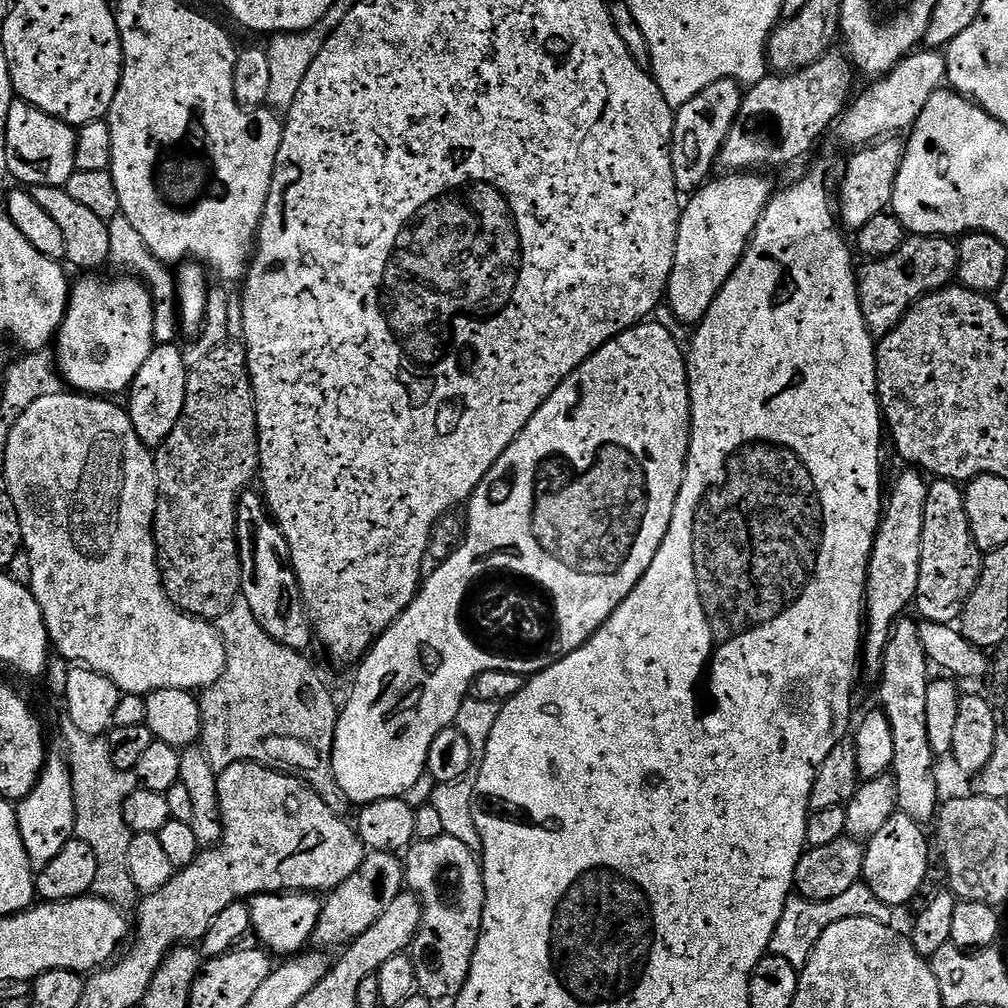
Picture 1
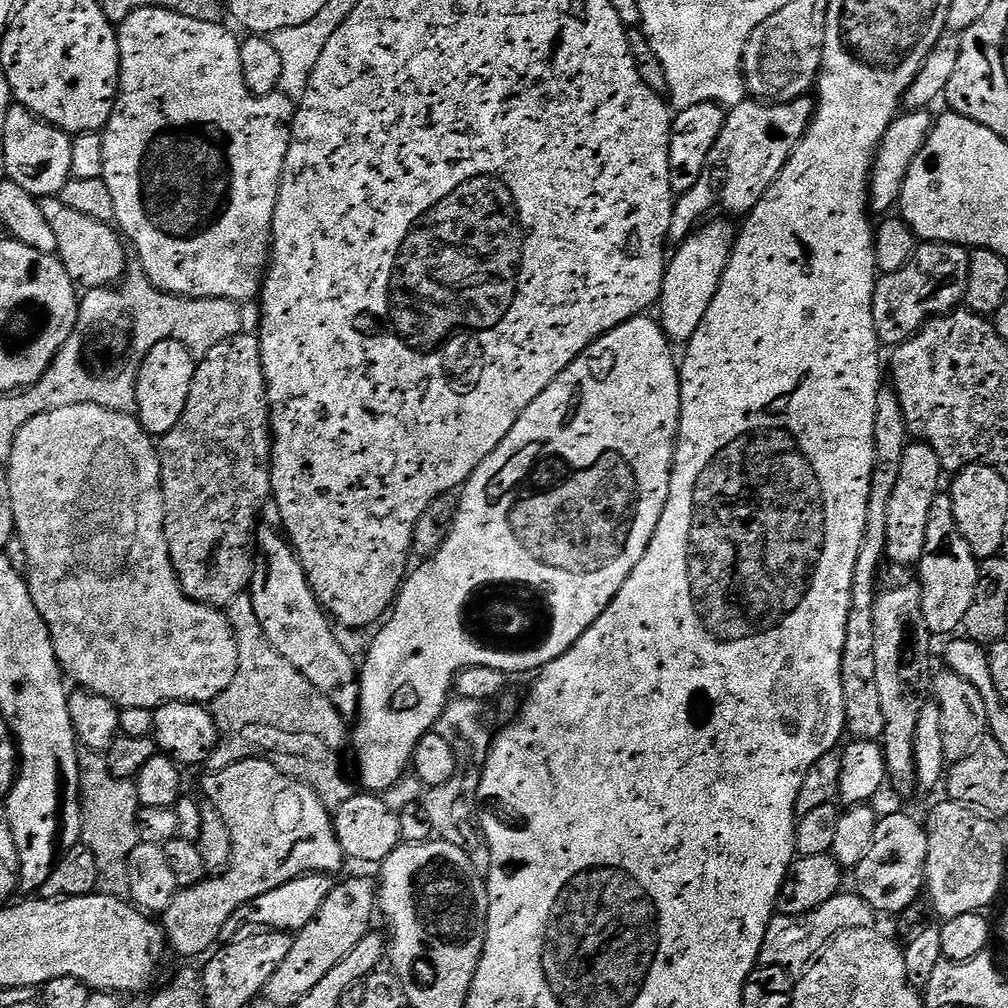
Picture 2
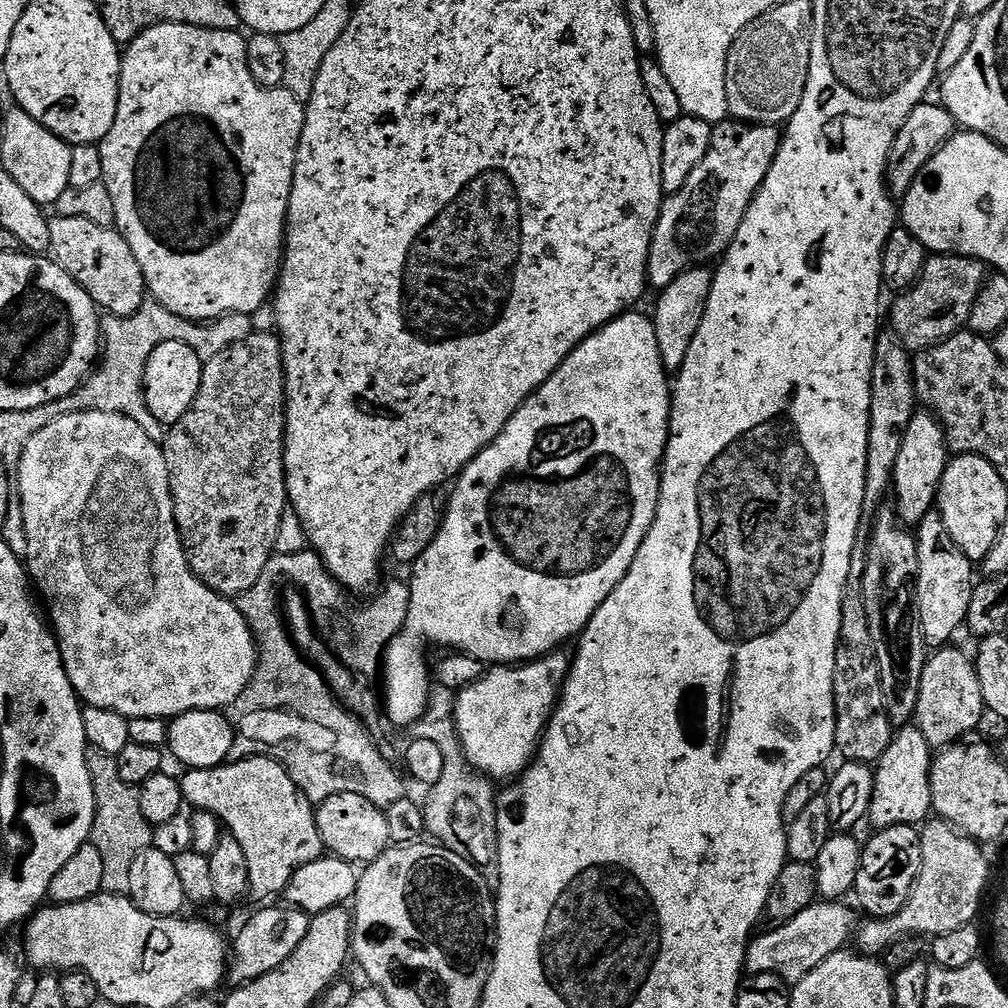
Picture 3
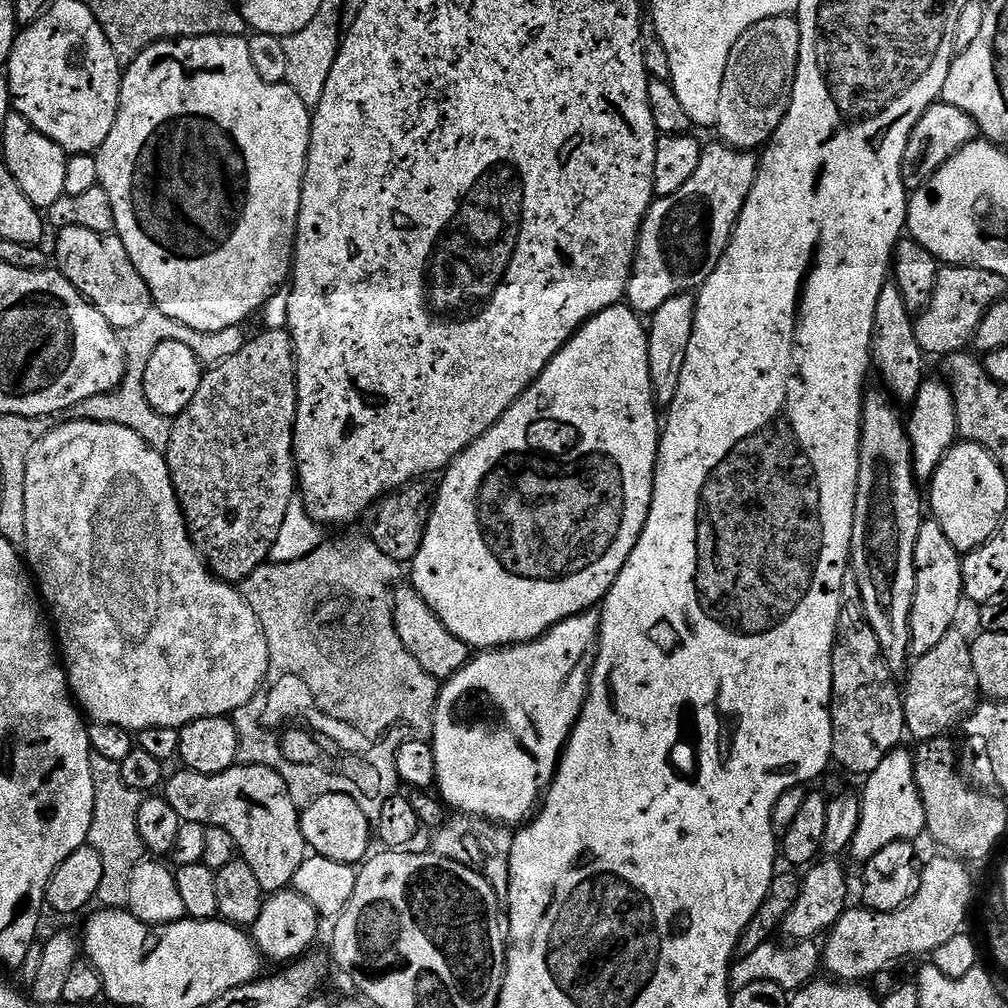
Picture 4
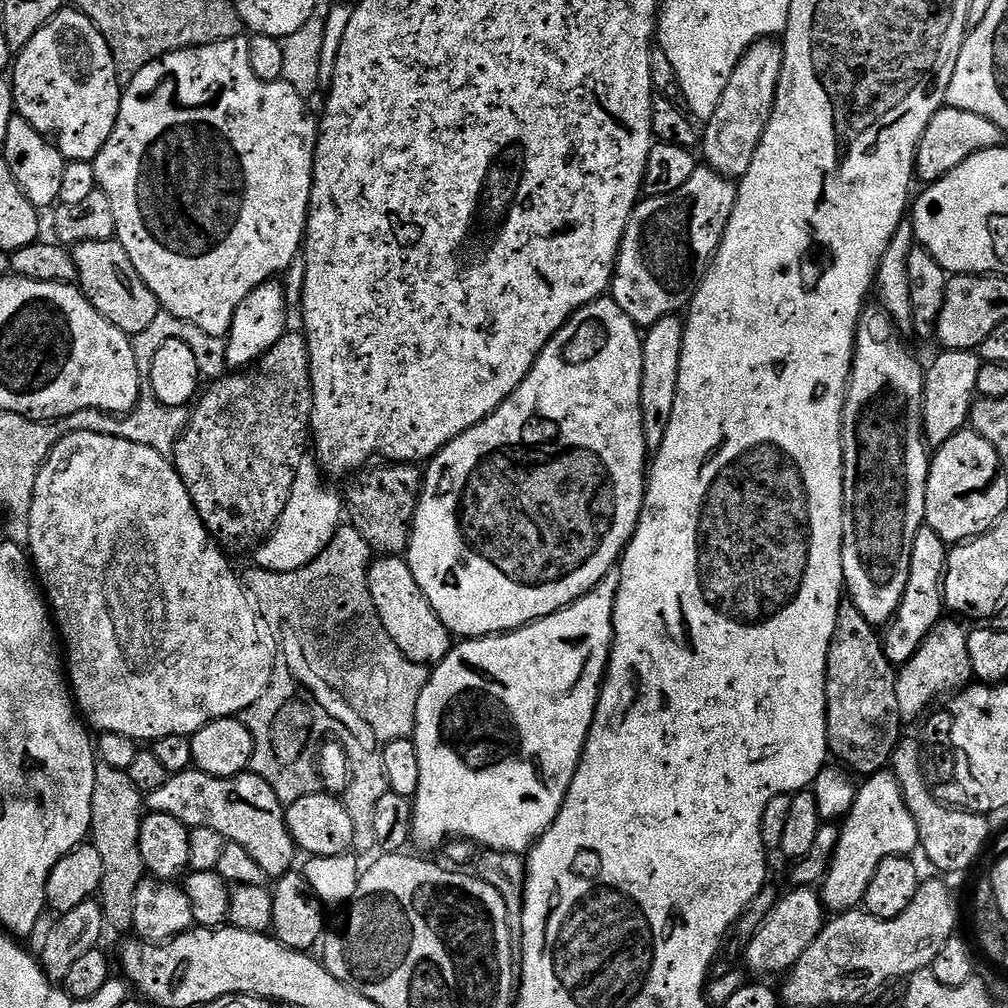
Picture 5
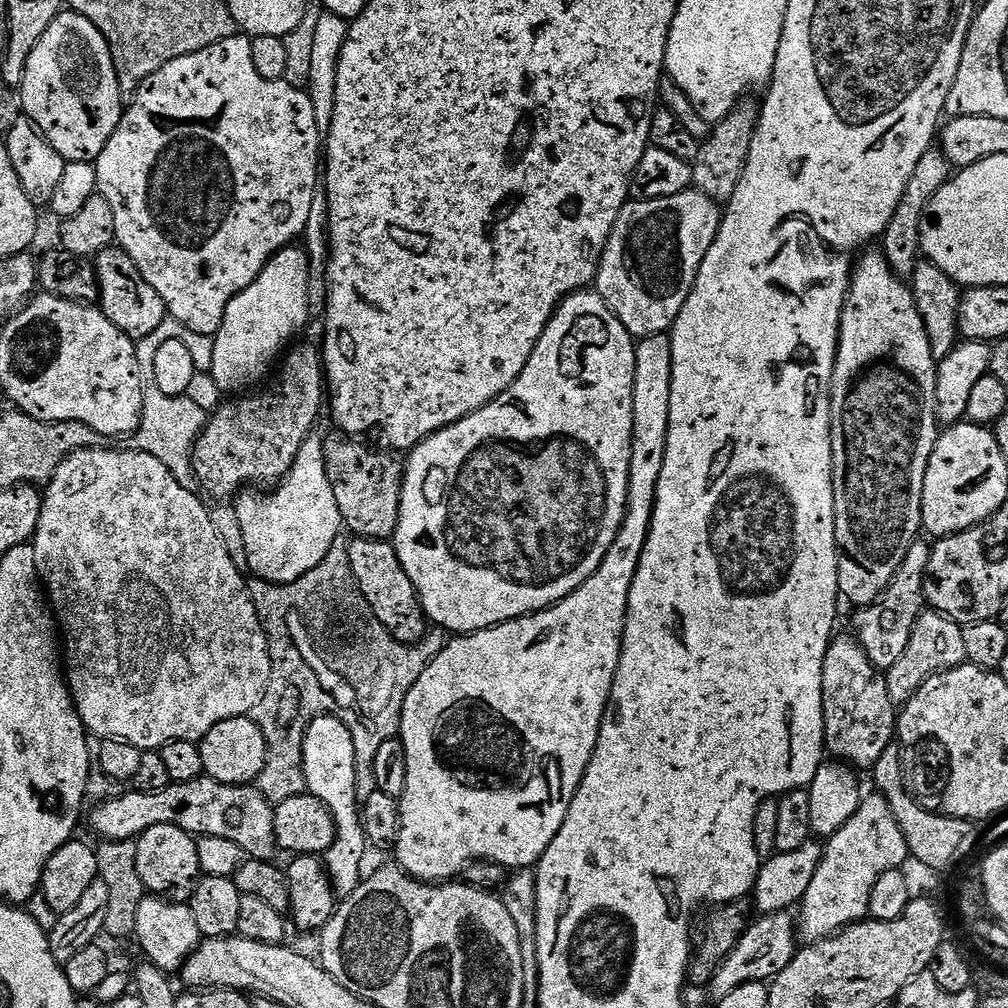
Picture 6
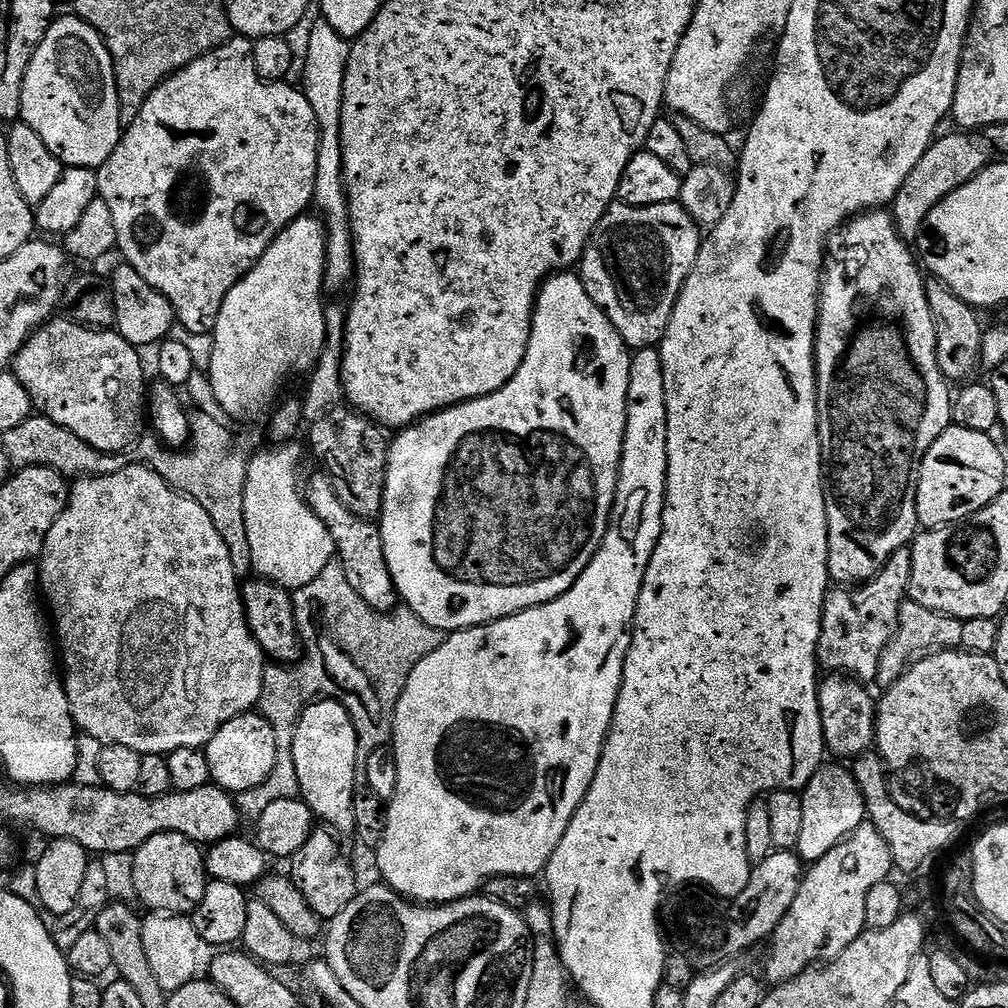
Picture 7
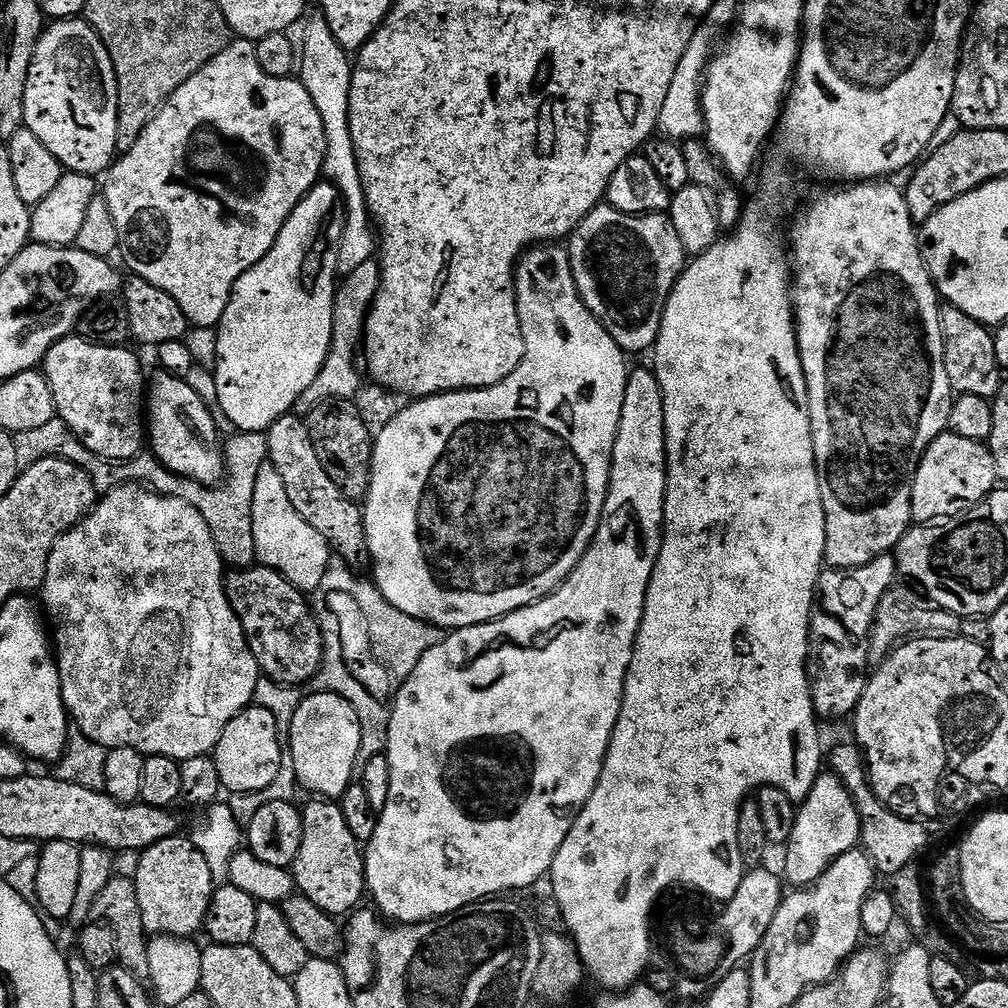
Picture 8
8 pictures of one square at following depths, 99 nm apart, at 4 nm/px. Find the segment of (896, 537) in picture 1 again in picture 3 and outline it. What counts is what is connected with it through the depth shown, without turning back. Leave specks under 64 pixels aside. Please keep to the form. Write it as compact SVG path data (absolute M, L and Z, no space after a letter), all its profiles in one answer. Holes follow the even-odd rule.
M918 410L906 426L906 438L902 438L902 450L898 450L898 462L894 462L891 491L896 492L894 511L905 526L919 526L928 512L937 507L940 483L948 469L950 453L944 437L944 427L927 410Z

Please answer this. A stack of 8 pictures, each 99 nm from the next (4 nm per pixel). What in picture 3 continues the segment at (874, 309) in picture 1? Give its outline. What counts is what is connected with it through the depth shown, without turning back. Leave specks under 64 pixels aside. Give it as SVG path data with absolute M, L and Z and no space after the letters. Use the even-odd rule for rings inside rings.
M955 252L929 255L918 282L893 299L896 301L892 304L890 330L913 354L941 344L955 332L967 329L974 298L978 298L985 279L986 265L980 260L958 256Z

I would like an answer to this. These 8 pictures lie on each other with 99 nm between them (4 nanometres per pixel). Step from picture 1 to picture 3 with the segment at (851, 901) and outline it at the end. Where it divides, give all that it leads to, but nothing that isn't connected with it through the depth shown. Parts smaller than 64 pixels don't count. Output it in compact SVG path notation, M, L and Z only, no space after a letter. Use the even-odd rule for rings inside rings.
M817 902L811 904L806 910L802 910L802 914L790 918L790 922L769 927L769 932L761 931L748 945L748 953L744 959L745 969L753 976L772 972L778 978L782 978L785 984L794 986L799 980L806 978L806 974L810 974L814 966L830 958L830 954L841 951L847 945L844 943L847 940L849 943L853 939L858 927L858 919L856 920L855 914L846 905L847 903L844 902Z

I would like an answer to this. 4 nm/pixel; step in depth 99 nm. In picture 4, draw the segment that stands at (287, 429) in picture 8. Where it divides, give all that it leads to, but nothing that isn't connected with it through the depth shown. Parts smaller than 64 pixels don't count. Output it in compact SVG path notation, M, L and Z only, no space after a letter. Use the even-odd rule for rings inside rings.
M397 587L392 594L392 621L398 638L402 638L402 646L408 651L410 658L414 658L414 662L418 662L422 670L426 670L426 674L441 682L448 680L461 666L468 663L468 644L462 642L462 638L450 634L450 630L446 630L438 614L430 610L430 606L416 593L415 588L399 588Z

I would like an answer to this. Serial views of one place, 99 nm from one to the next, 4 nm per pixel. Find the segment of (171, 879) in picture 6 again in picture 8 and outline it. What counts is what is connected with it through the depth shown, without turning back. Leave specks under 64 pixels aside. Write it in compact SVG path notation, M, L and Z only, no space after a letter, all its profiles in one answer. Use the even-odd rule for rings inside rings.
M177 834L159 840L158 843L143 849L139 853L138 874L135 876L138 907L142 910L142 926L152 936L182 936L195 937L204 927L204 919L210 910L214 885L210 866L206 866L206 858L202 858L202 850L194 846L191 838Z

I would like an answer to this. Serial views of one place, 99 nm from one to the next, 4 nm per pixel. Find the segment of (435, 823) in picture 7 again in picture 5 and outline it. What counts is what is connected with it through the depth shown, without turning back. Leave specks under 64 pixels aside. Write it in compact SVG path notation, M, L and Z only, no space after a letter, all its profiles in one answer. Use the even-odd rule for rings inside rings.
M679 315L662 318L643 333L642 339L642 430L646 434L649 453L655 454L660 451L662 438L666 438L666 430L670 427L670 417L674 411L674 398L678 395L678 366L682 362L684 320ZM613 570L594 586L582 598L578 598L570 606L558 610L523 628L515 628L512 632L501 632L479 638L464 638L446 654L441 664L431 669L426 686L418 698L416 711L416 727L410 739L418 750L418 790L414 797L412 813L411 843L420 848L443 849L450 838L472 840L493 852L515 852L524 854L540 839L540 835L552 825L562 808L562 802L570 788L570 782L584 753L586 738L590 734L592 719L596 716L596 703L600 700L600 688L604 684L604 672L608 669L608 655L612 649L612 619L614 618L614 602L620 585L619 571Z

